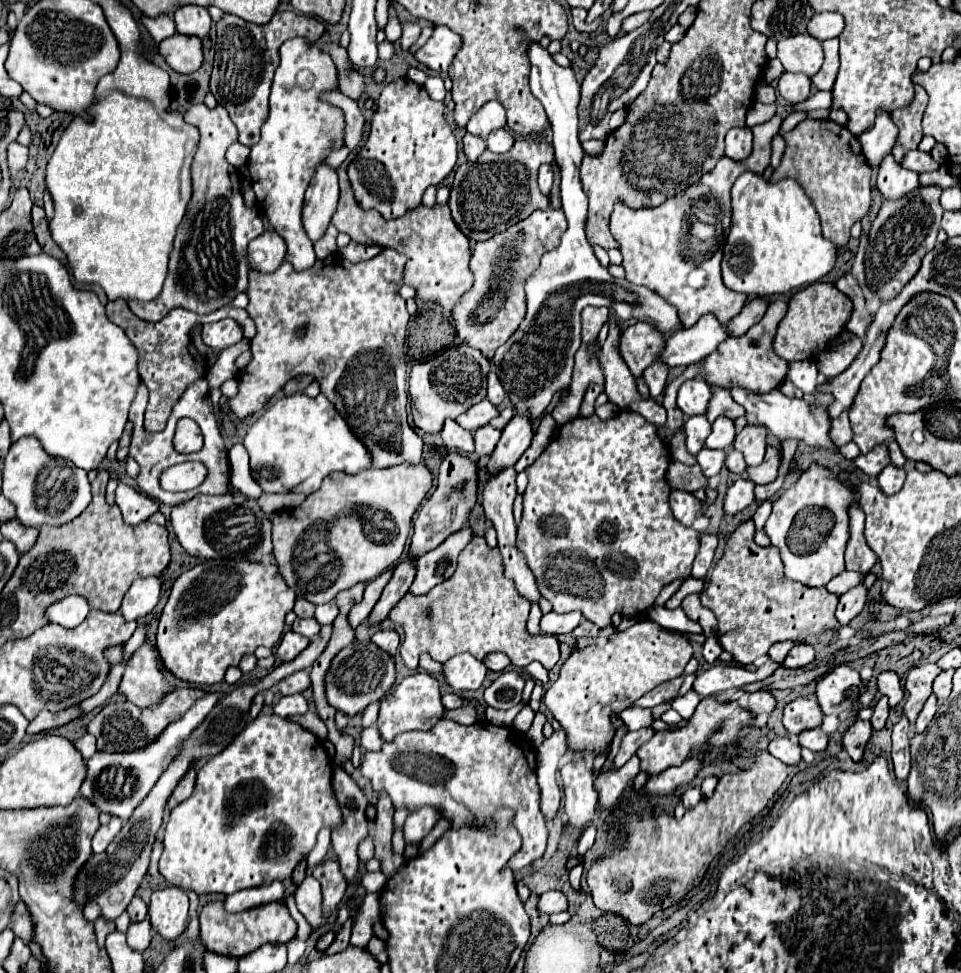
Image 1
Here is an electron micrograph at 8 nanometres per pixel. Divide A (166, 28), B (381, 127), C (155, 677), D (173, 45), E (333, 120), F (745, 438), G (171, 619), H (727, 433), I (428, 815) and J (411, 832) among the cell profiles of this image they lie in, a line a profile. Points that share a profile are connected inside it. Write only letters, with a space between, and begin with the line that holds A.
A
B
C
D
E
F
G
H
I J

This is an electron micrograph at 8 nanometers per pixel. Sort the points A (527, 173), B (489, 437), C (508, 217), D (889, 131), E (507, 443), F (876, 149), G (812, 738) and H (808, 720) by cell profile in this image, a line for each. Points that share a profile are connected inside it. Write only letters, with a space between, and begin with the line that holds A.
A C
B
D F
E
G
H

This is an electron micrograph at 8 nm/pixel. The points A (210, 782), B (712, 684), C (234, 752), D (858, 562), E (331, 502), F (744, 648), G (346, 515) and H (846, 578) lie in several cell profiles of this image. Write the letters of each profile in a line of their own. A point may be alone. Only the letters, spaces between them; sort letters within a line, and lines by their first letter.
A C
B
D
E G
F
H

